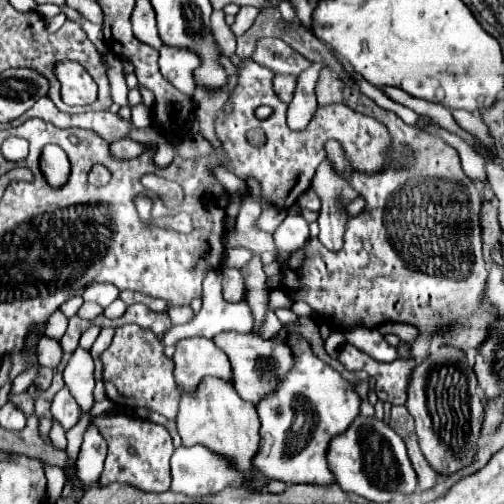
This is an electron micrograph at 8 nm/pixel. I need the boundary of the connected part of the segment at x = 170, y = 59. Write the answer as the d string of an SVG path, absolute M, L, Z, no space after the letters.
M163 45L159 49L159 53L161 53L159 67L161 67L163 77L171 85L181 89L189 97L193 97L193 89L195 89L193 69L197 69L197 65L199 65L197 55L189 53L187 49L169 49L169 45Z

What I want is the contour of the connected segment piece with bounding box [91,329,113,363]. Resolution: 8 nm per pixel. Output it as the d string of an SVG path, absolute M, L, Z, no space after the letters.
M101 329L101 333L99 333L97 341L95 341L95 343L93 343L93 347L91 347L91 355L93 355L95 363L99 363L99 361L97 361L97 357L99 357L107 347L109 347L111 339L113 339L113 329Z

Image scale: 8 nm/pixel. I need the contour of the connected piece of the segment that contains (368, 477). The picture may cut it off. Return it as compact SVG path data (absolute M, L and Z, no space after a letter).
M363 415L357 417L343 435L331 441L327 459L341 489L345 489L347 493L357 493L367 501L387 503L395 493L413 495L417 489L417 473L407 457L405 443L383 421Z

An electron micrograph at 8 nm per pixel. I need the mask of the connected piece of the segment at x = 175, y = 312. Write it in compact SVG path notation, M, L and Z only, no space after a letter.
M169 307L167 315L169 315L173 325L181 325L181 323L187 323L193 317L193 311L189 307Z

